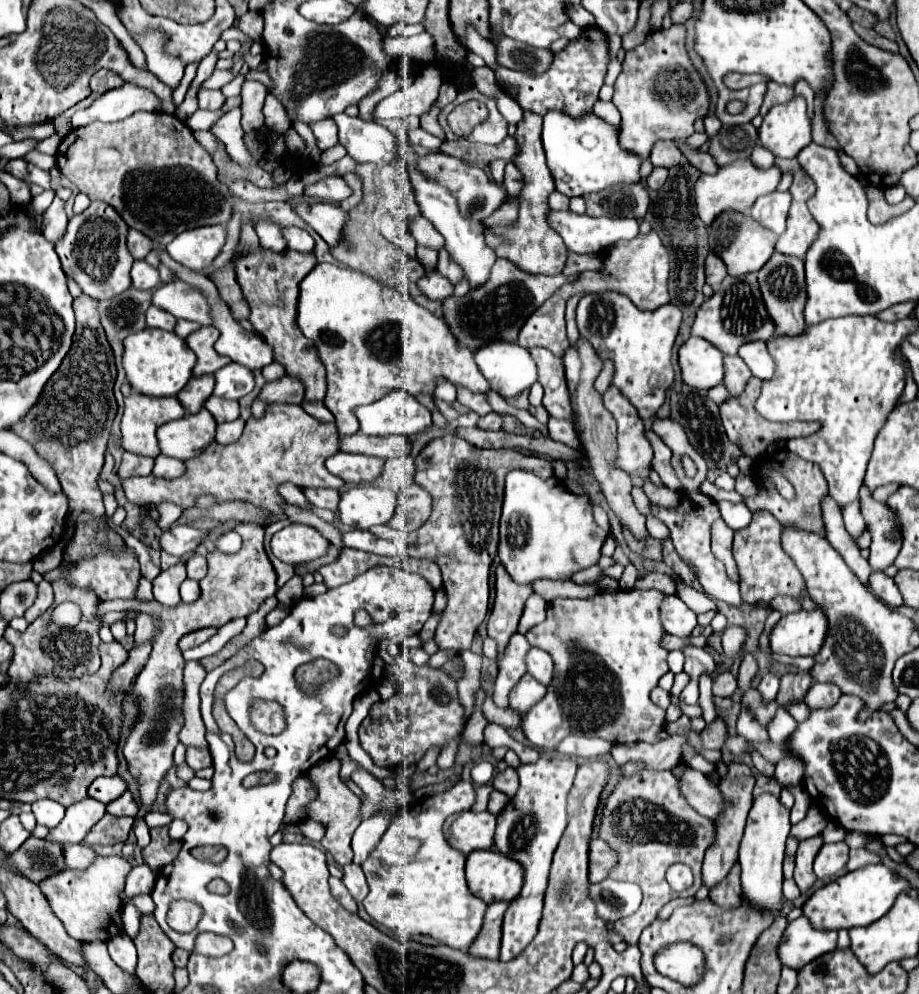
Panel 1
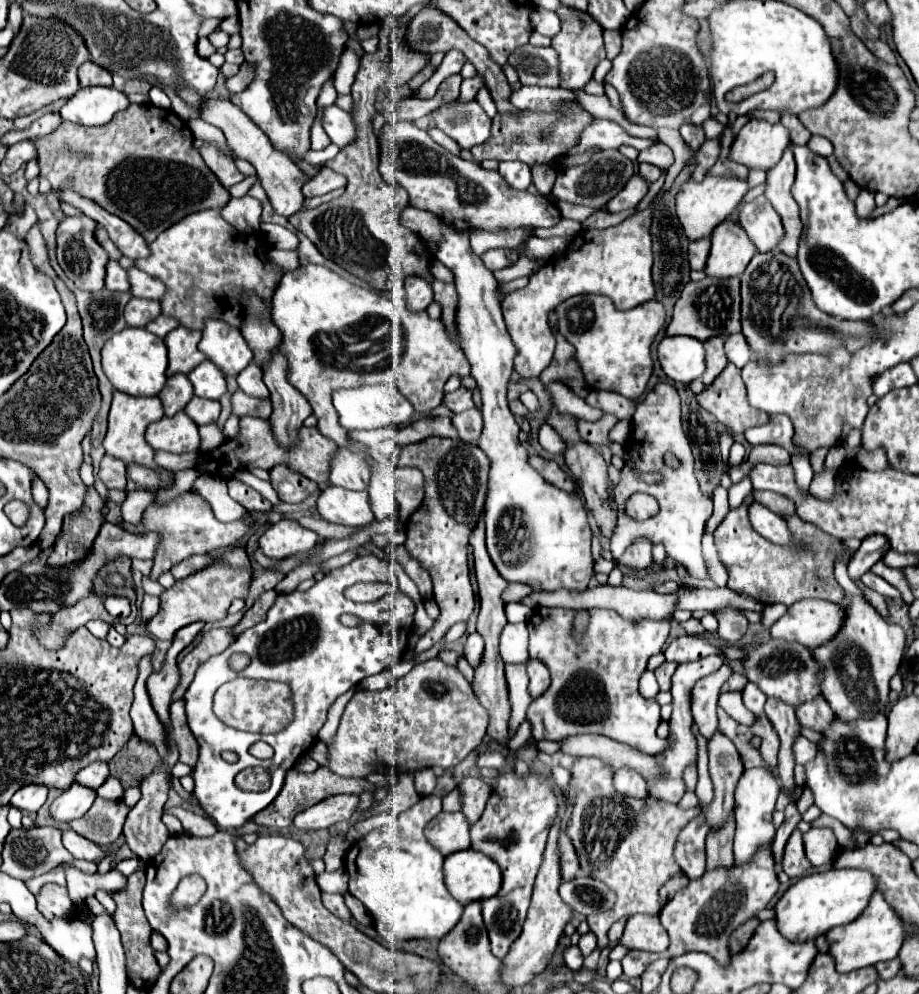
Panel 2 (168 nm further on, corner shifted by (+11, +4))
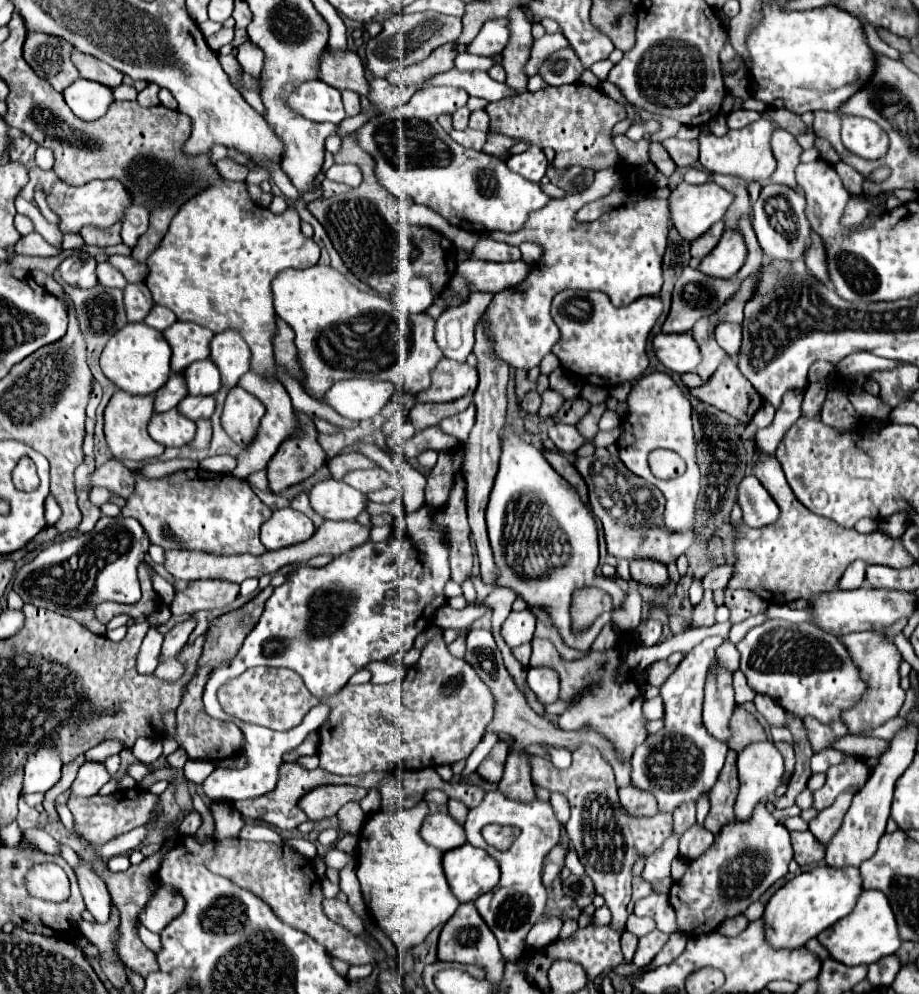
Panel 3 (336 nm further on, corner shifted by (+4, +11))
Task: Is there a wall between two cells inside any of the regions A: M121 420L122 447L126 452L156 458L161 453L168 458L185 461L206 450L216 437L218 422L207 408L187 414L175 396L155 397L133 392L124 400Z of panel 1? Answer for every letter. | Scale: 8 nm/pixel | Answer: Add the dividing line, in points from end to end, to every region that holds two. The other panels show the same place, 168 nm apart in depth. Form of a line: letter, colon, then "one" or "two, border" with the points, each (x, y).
A: two, border (187, 414), (167, 421), (155, 432), (160, 452)

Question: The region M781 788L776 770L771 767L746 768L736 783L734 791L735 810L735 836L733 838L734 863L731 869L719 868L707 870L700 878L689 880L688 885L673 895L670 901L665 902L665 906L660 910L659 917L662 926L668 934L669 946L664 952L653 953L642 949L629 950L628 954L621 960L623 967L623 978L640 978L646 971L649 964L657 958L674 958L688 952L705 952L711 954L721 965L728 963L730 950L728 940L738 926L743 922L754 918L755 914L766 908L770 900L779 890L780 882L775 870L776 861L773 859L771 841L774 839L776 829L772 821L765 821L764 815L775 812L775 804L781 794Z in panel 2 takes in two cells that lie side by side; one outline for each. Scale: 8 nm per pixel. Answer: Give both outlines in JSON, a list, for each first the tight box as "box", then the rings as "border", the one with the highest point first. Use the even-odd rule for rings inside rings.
[{"box":[733,767,781,865],"border":[[[771,767],[746,768],[742,776],[740,776],[734,791],[735,836],[733,838],[733,865],[747,865],[747,862],[751,862],[752,857],[755,857],[755,853],[763,845],[771,843],[772,839],[774,839],[775,826],[772,825],[772,821],[765,821],[764,815],[775,812],[775,804],[781,794],[781,788],[776,770],[771,769]]]},{"box":[621,843,780,978],"border":[[[771,843],[763,845],[747,865],[732,865],[731,869],[707,870],[700,878],[689,880],[688,885],[673,895],[660,910],[662,926],[668,934],[669,946],[664,952],[653,953],[642,949],[629,950],[621,960],[623,978],[640,978],[649,964],[657,958],[674,958],[688,952],[711,954],[721,965],[728,963],[730,950],[728,940],[738,926],[754,918],[755,914],[766,908],[779,890],[780,882],[775,870]]]}]

